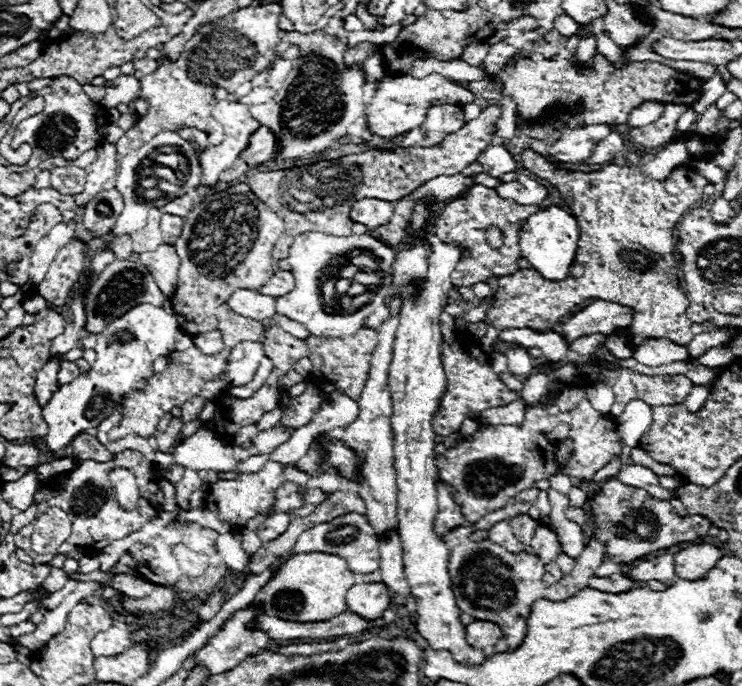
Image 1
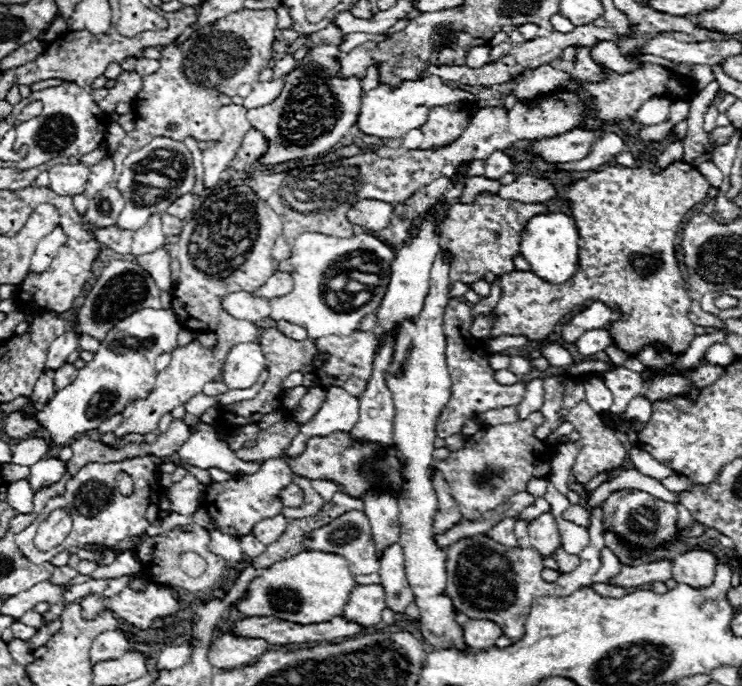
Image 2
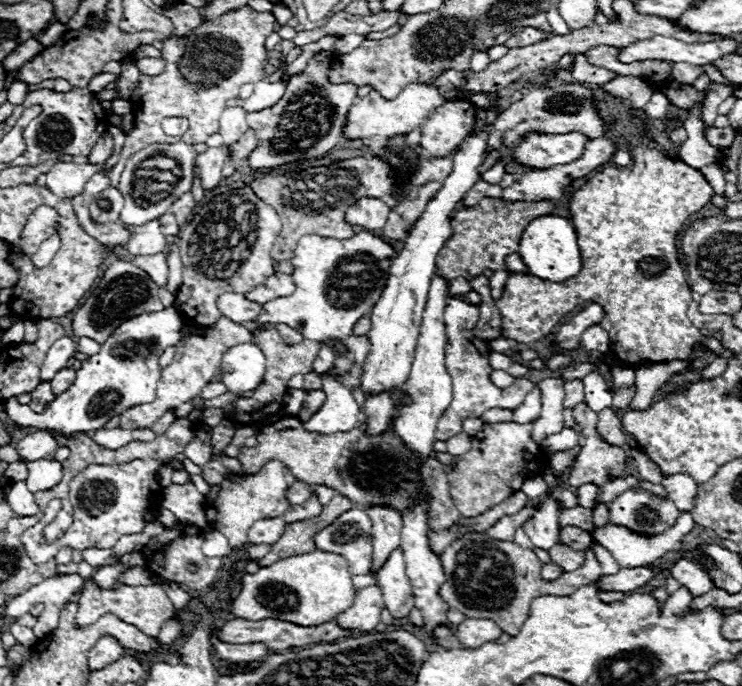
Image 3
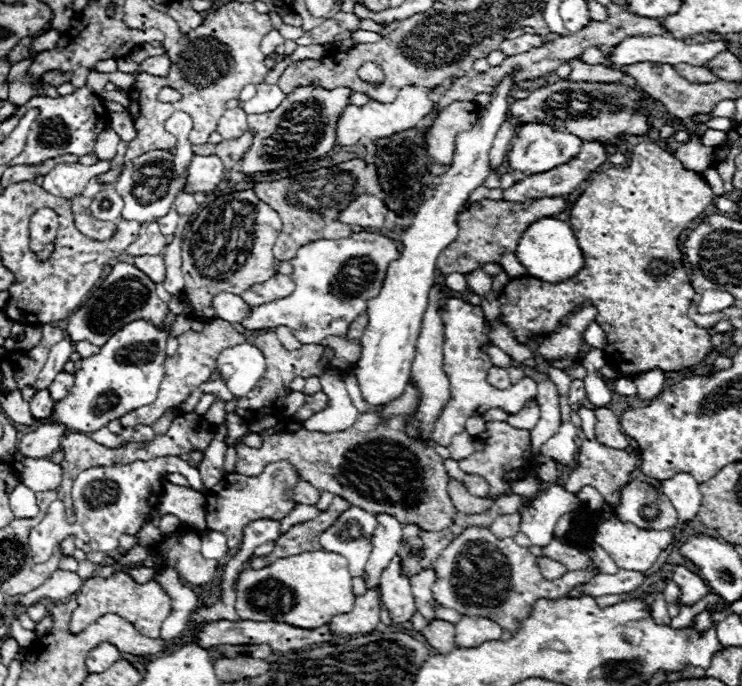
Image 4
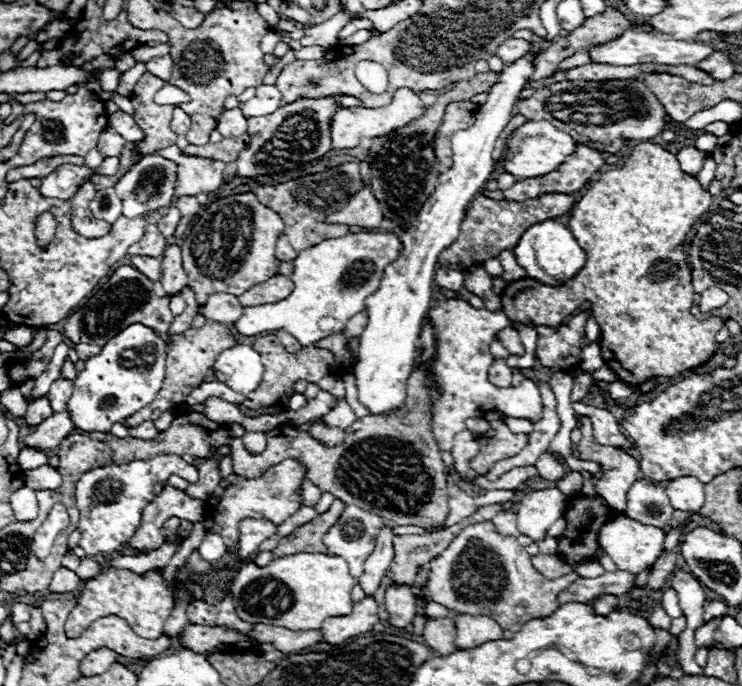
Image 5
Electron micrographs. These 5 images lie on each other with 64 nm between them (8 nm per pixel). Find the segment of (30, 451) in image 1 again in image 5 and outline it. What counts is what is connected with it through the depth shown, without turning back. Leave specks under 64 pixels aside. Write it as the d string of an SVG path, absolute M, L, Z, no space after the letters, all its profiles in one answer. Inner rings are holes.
M60 412L60 414L52 414L48 420L44 420L34 434L24 438L24 446L30 448L40 448L40 450L52 450L60 444L60 440L64 440L64 436L68 436L72 430L76 430L70 412Z

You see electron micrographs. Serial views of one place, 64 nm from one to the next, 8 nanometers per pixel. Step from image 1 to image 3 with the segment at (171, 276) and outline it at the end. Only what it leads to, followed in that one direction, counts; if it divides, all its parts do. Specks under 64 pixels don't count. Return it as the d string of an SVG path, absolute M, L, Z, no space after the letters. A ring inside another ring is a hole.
M154 254L154 256L136 256L134 264L138 268L142 268L144 272L148 272L148 276L152 276L152 280L158 286L166 284L168 278L168 264L166 264L166 254Z

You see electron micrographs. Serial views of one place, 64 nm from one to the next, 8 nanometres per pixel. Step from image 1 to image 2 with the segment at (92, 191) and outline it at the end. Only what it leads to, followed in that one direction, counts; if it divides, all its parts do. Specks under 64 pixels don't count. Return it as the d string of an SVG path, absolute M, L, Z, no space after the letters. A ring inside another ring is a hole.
M106 156L106 160L102 160L100 164L92 166L92 174L88 178L86 190L82 192L82 196L74 198L74 206L78 208L80 214L84 214L84 210L88 208L88 202L92 200L92 196L96 196L96 192L100 192L102 188L106 188L114 178L114 162L110 156Z

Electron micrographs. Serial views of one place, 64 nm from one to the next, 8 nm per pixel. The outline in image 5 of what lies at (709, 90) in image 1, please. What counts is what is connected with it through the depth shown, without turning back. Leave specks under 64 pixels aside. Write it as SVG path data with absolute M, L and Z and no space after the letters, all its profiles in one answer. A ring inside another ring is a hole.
M686 146L676 156L678 156L678 162L682 166L682 172L686 172L690 176L696 176L700 172L702 162L704 162L704 152L696 150L694 146Z

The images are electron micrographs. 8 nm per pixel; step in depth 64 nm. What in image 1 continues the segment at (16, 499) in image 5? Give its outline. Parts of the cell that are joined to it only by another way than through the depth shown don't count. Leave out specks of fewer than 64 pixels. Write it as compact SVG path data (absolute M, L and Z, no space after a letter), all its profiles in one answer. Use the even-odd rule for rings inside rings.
M30 470L26 472L22 478L14 480L14 482L6 482L2 486L2 494L4 494L4 500L20 510L26 510L32 502L34 502L34 496L36 496L36 490L42 486L42 482L38 480L36 472Z

